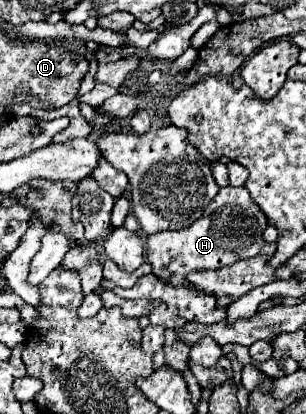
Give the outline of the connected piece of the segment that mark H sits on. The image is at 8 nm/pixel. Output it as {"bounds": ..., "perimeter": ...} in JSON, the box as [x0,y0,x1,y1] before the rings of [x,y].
{"bounds":[146,186,268,286],"perimeter":[[[226,186],[222,188],[210,206],[204,210],[202,218],[196,220],[186,230],[168,230],[148,236],[146,256],[154,268],[154,274],[160,280],[168,280],[170,284],[190,286],[186,282],[186,274],[192,270],[214,270],[236,260],[254,258],[264,246],[262,232],[268,226],[262,210],[252,202],[246,188]]]}

